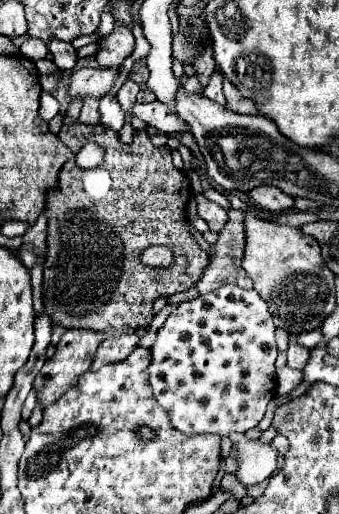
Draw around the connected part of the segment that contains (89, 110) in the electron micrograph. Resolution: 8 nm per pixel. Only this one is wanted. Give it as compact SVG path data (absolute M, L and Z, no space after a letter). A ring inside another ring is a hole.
M85 97L83 109L81 109L81 115L79 115L79 121L83 125L95 125L95 123L99 123L99 99Z

